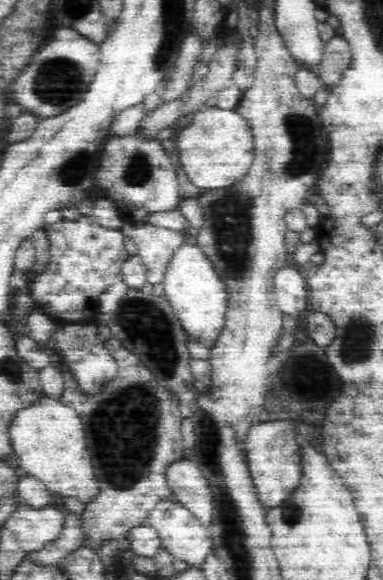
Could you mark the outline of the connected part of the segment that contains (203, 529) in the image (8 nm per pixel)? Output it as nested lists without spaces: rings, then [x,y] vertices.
[[[171,496],[165,497],[162,501],[157,501],[153,510],[149,511],[147,523],[159,532],[159,536],[165,539],[164,544],[168,547],[169,552],[175,555],[177,559],[183,560],[188,564],[204,561],[213,552],[212,539],[209,537],[208,527],[202,525],[189,509],[186,509]]]

